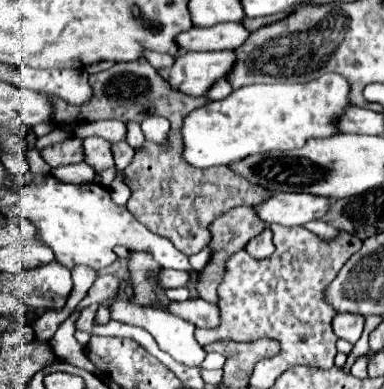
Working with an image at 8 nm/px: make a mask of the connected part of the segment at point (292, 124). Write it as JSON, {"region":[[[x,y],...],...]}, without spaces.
{"region":[[[325,73],[309,83],[249,85],[233,91],[223,101],[195,109],[183,121],[187,163],[199,169],[241,161],[253,153],[299,149],[313,137],[339,133],[339,119],[349,101],[349,83],[339,73]]]}

